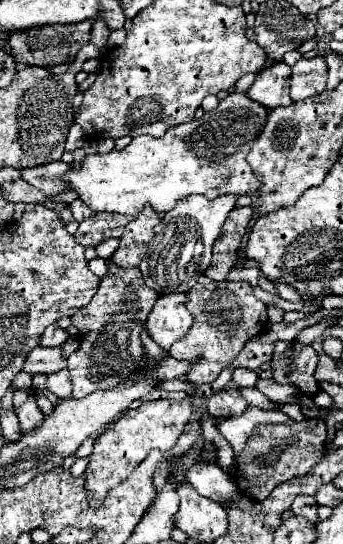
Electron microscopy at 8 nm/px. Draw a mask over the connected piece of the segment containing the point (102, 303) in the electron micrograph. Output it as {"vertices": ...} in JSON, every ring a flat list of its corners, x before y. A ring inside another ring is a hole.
{"vertices":[[110,262,110,272,104,280,100,280,92,302,72,316,72,324,80,330,80,348,68,358,72,398,84,398,96,390,112,390,138,372,152,374,160,380,184,378,186,370,190,368,188,362,178,362,172,356,166,356,160,362,148,362,144,358,146,350,140,342,140,332,156,298,158,294,144,284,138,268,118,268,114,262]]}

